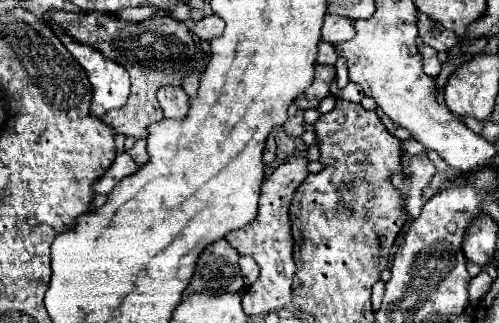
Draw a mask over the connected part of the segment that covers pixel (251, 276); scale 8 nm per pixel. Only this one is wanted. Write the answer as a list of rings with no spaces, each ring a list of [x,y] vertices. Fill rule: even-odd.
[[[242,256],[240,258],[240,270],[242,270],[242,278],[244,278],[244,284],[250,286],[252,282],[256,282],[258,274],[260,274],[260,268],[256,264],[254,258],[248,258],[248,256]]]

